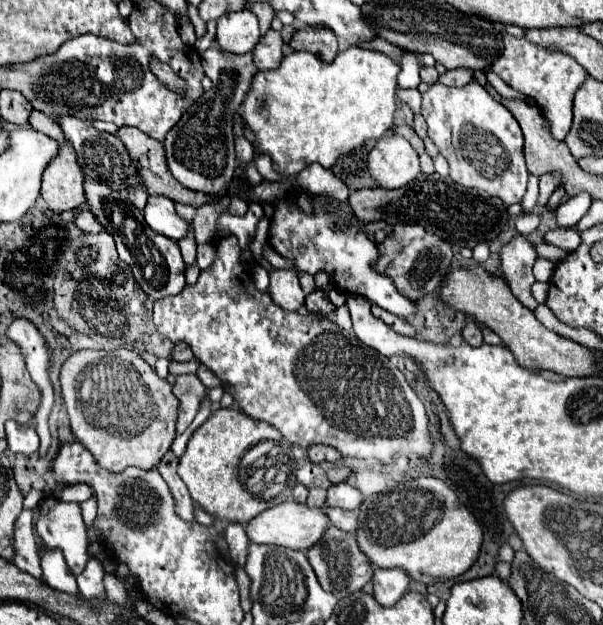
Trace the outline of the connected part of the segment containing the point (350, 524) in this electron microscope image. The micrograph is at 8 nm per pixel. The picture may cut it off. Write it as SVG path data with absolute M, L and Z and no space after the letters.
M324 508L330 522L344 530L344 532L356 532L358 528L358 510L342 510L342 508Z

